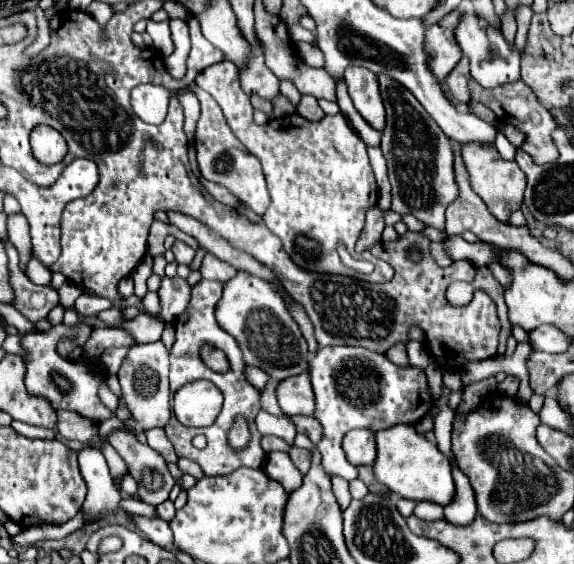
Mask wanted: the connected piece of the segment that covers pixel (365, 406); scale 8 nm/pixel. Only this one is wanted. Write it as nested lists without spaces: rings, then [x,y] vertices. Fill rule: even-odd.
[[[327,346],[327,348],[319,348],[313,354],[309,366],[311,366],[309,376],[311,376],[311,384],[315,392],[315,414],[313,416],[323,426],[323,438],[319,440],[317,448],[323,456],[323,468],[329,476],[335,474],[345,480],[353,480],[359,476],[359,470],[347,462],[345,454],[341,454],[341,438],[345,432],[353,428],[369,428],[377,432],[377,430],[383,430],[395,424],[417,424],[423,416],[427,416],[427,412],[435,404],[431,390],[427,386],[425,372],[411,364],[397,366],[383,352],[375,352],[369,348],[361,348],[361,346]]]

